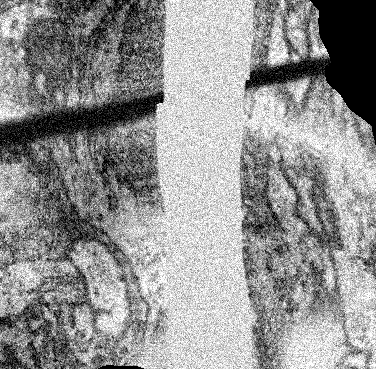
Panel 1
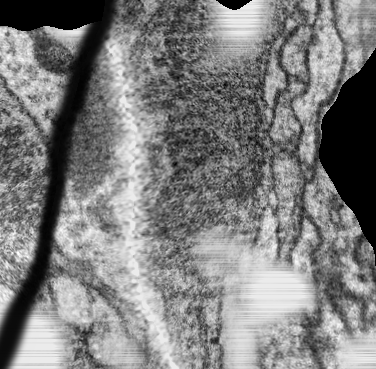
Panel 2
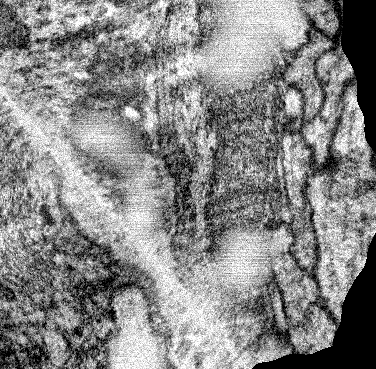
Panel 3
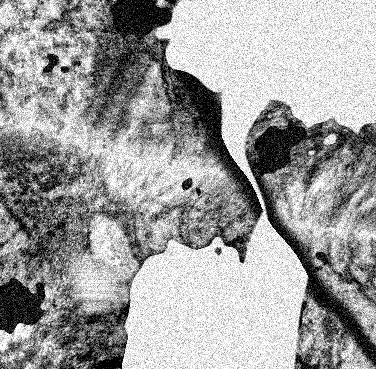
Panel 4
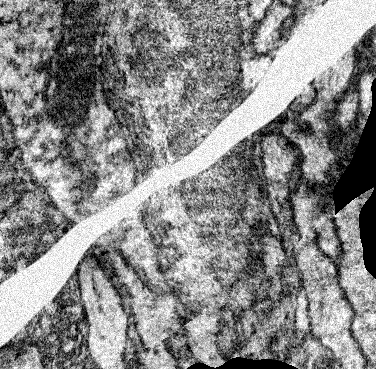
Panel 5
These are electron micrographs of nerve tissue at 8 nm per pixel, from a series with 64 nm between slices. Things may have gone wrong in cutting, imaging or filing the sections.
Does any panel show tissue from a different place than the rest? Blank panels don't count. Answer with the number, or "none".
none

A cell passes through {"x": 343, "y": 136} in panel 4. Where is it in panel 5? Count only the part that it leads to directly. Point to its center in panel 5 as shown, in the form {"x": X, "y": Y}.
{"x": 268, "y": 39}

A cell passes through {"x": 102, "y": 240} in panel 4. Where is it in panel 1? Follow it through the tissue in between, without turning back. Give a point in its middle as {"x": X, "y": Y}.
{"x": 108, "y": 290}

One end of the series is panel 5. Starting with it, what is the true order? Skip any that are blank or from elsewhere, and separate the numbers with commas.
5, 3, 1, 2, 4

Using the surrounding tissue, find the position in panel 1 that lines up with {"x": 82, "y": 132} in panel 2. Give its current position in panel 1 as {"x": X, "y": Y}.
{"x": 39, "y": 92}

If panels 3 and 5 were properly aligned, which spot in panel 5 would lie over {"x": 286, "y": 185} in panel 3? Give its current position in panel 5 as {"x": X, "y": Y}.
{"x": 265, "y": 177}

